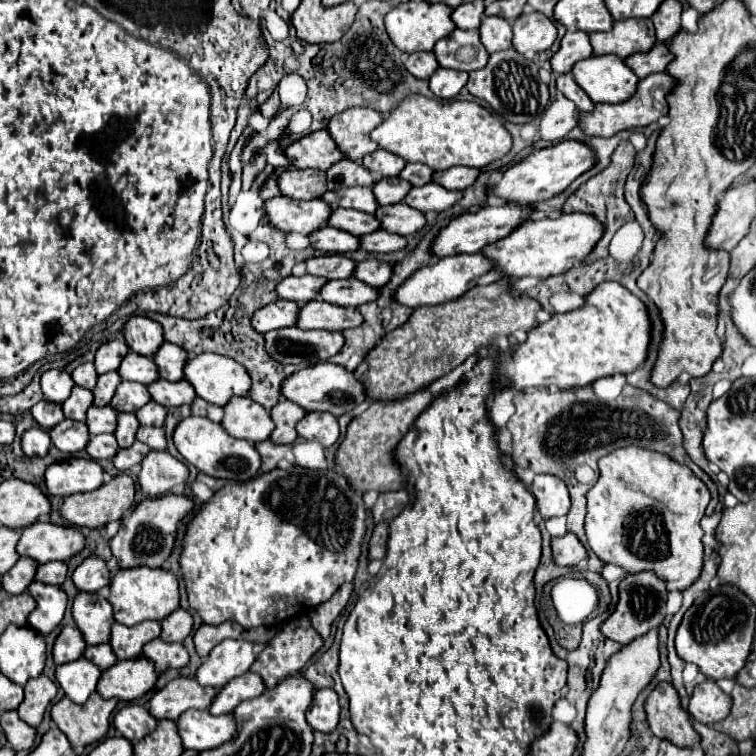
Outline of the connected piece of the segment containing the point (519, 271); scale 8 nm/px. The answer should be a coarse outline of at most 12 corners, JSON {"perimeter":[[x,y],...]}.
{"perimeter":[[589,214],[525,222],[483,248],[505,278],[583,262],[603,226]]}

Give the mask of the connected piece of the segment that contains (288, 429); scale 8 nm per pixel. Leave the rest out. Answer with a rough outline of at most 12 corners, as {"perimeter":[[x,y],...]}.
{"perimeter":[[283,400],[273,406],[271,418],[275,444],[297,440],[295,424],[307,412],[295,402]]}

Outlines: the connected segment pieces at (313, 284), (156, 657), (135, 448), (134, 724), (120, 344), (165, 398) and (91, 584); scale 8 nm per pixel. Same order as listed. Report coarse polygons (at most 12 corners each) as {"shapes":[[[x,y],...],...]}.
{"shapes":[[[287,276],[277,286],[283,300],[305,306],[329,280]],[[161,638],[145,644],[143,654],[157,672],[183,668],[189,654],[183,644]],[[135,442],[119,450],[113,464],[119,472],[131,470],[149,452],[149,446]],[[129,704],[113,722],[121,736],[139,742],[157,720],[141,704]],[[111,340],[95,354],[97,372],[117,370],[129,346]],[[187,380],[149,384],[151,398],[163,406],[183,406],[195,400]],[[97,556],[83,560],[73,582],[81,592],[109,586],[111,574]]]}

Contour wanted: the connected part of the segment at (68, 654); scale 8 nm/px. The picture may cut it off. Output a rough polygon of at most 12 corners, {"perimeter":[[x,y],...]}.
{"perimeter":[[67,624],[55,640],[55,664],[83,656],[87,644],[75,624]]}

